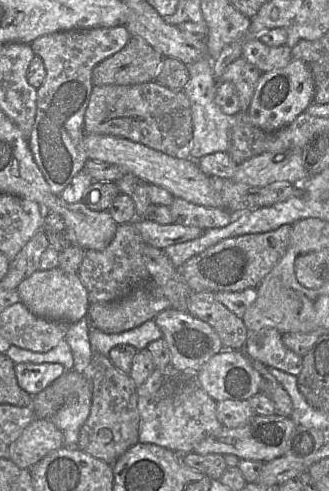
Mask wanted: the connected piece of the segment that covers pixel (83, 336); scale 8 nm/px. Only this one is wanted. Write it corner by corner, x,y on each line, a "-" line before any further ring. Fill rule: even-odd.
89,317
82,318
69,325
64,337
73,355
72,370
79,373
83,373
90,365
93,356
89,342
89,326

